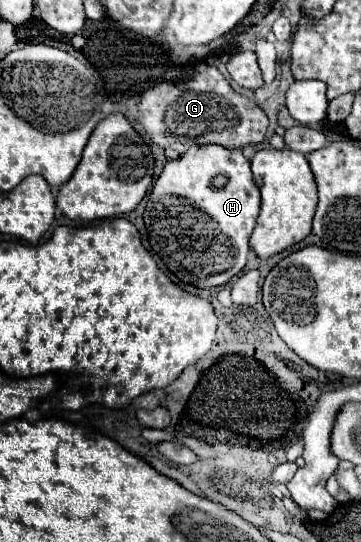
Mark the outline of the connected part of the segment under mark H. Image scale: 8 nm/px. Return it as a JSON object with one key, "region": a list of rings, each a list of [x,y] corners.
{"region":[[[193,145],[179,159],[165,165],[161,177],[153,185],[145,207],[145,227],[151,249],[161,257],[171,273],[183,283],[197,287],[217,287],[231,281],[247,263],[249,237],[259,215],[259,189],[251,175],[251,163],[239,149],[221,145]]]}

